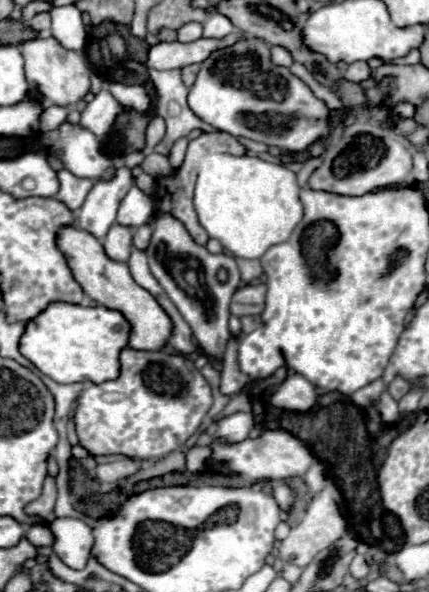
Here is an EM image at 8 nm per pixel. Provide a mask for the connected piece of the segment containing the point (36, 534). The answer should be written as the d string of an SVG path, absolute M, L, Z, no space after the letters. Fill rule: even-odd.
M29 526L25 532L25 538L33 546L51 546L53 544L53 534L49 532L47 526Z

